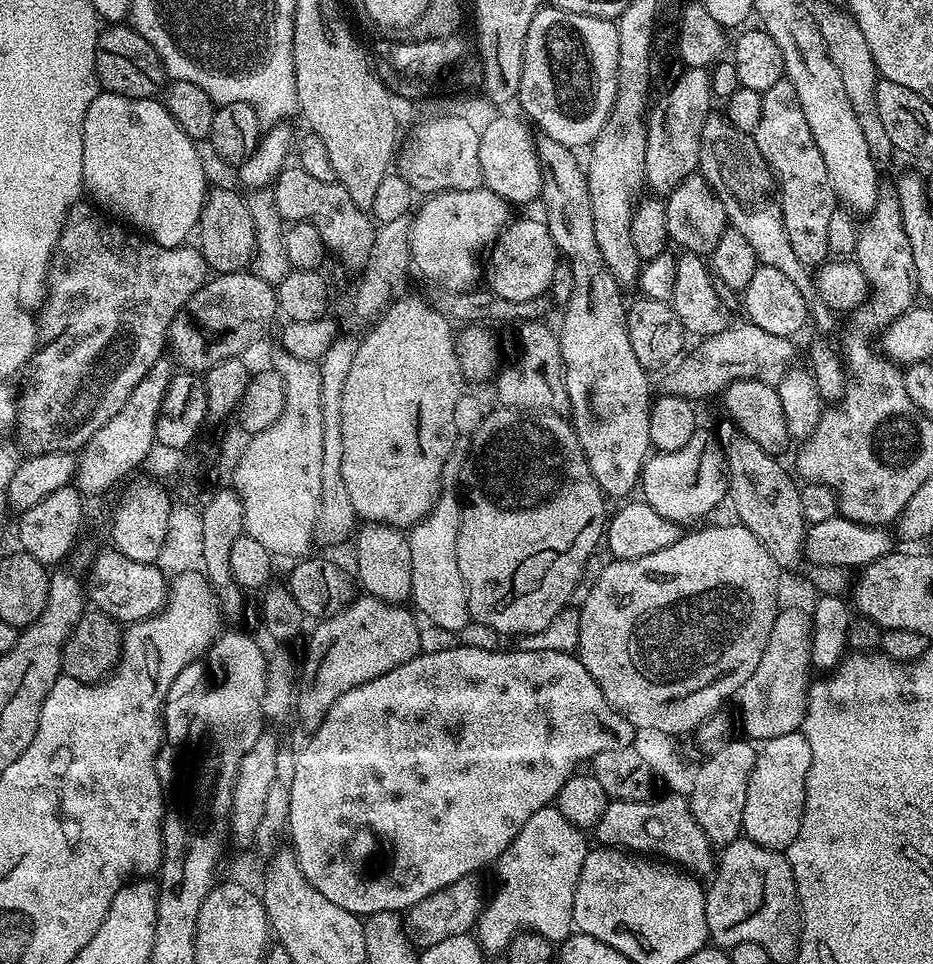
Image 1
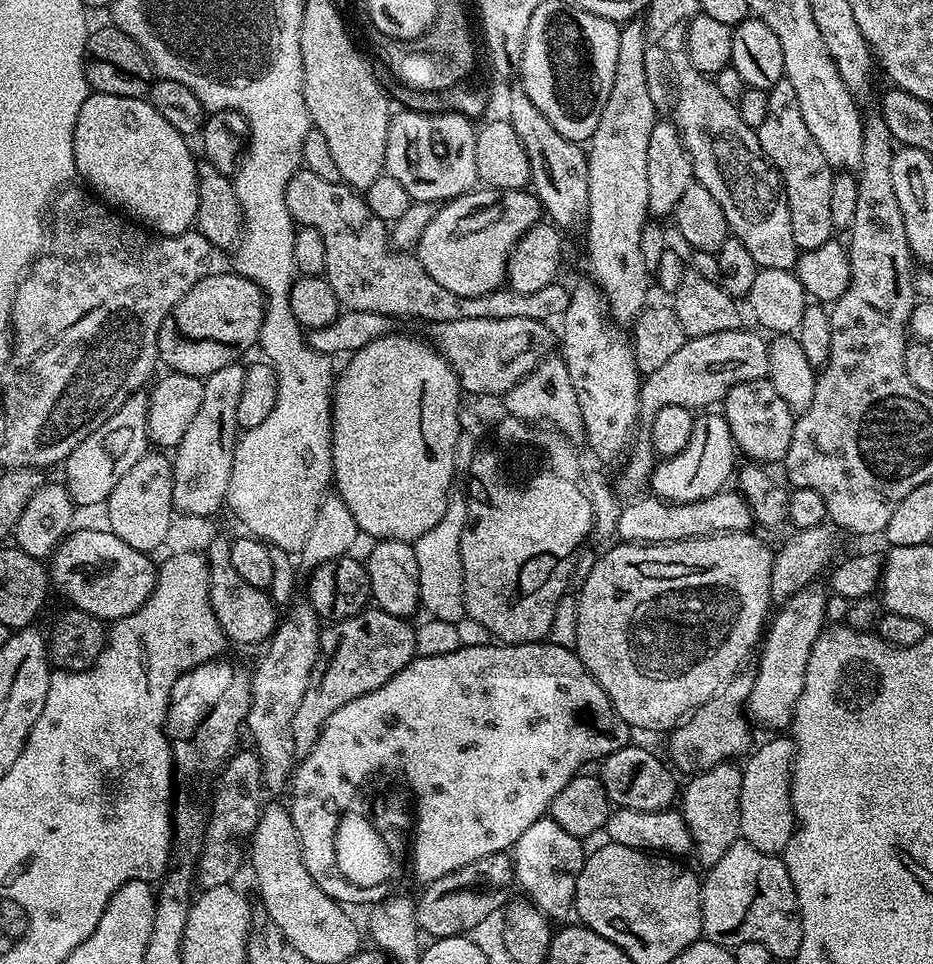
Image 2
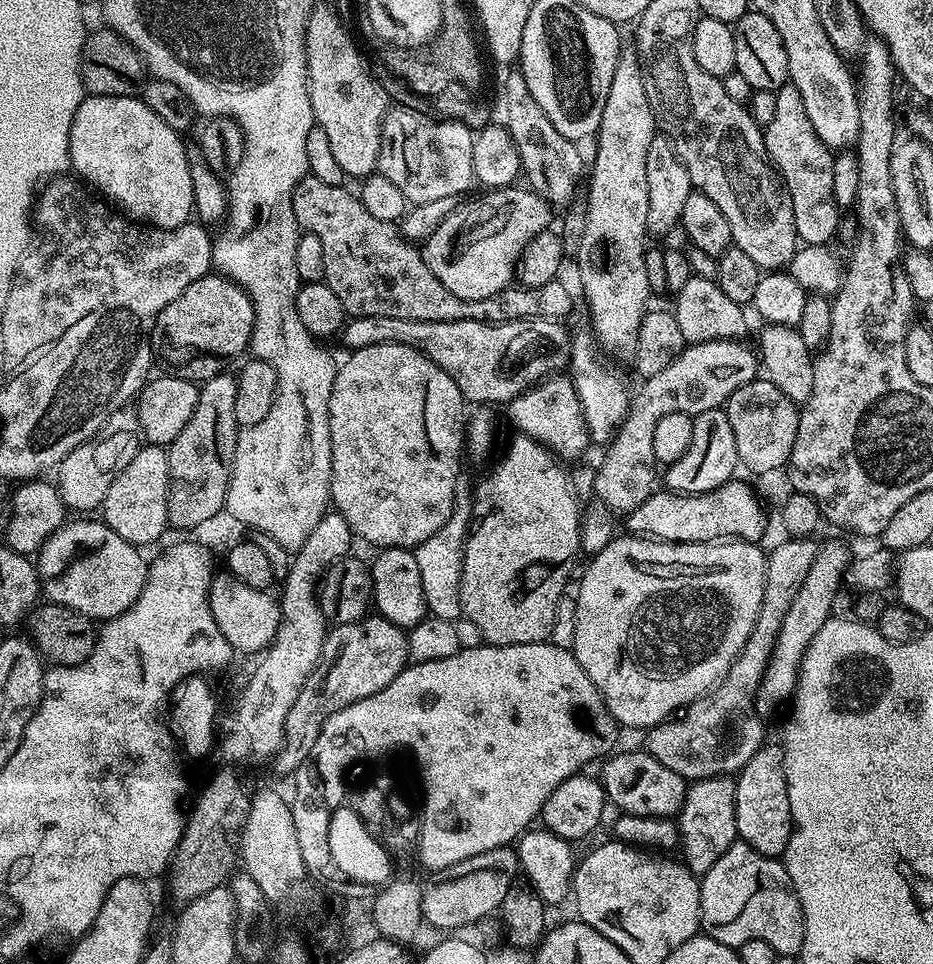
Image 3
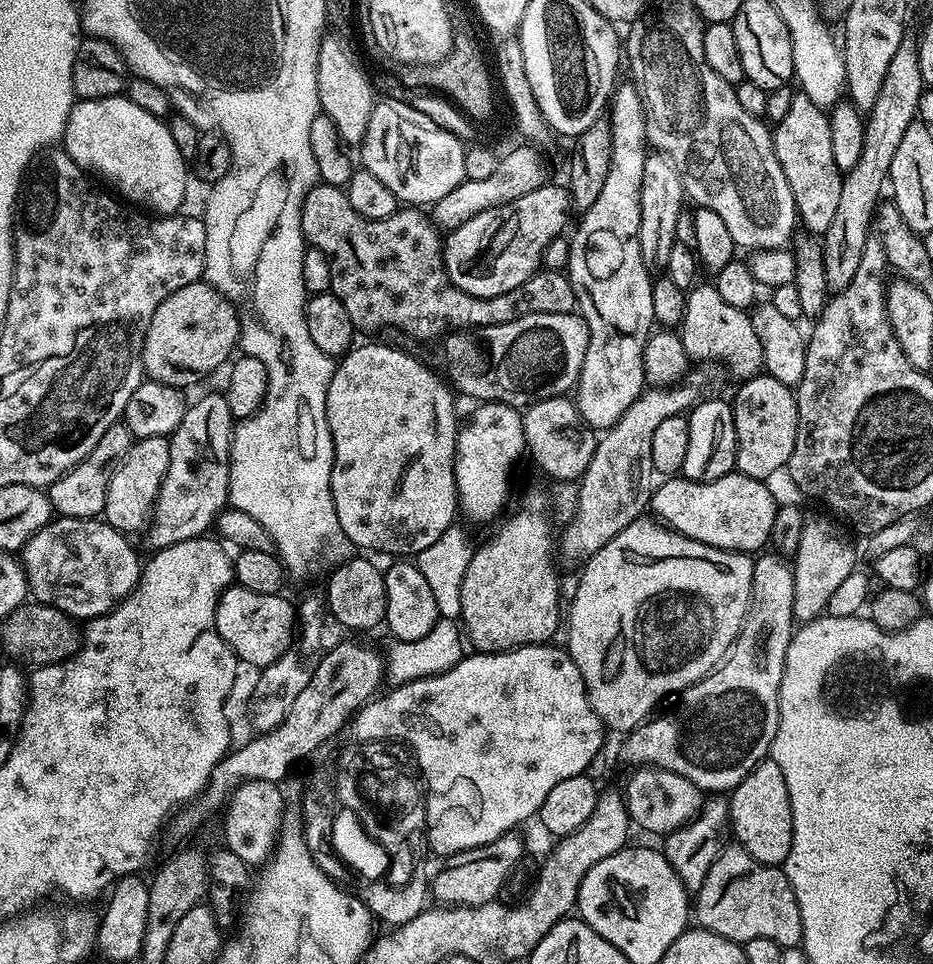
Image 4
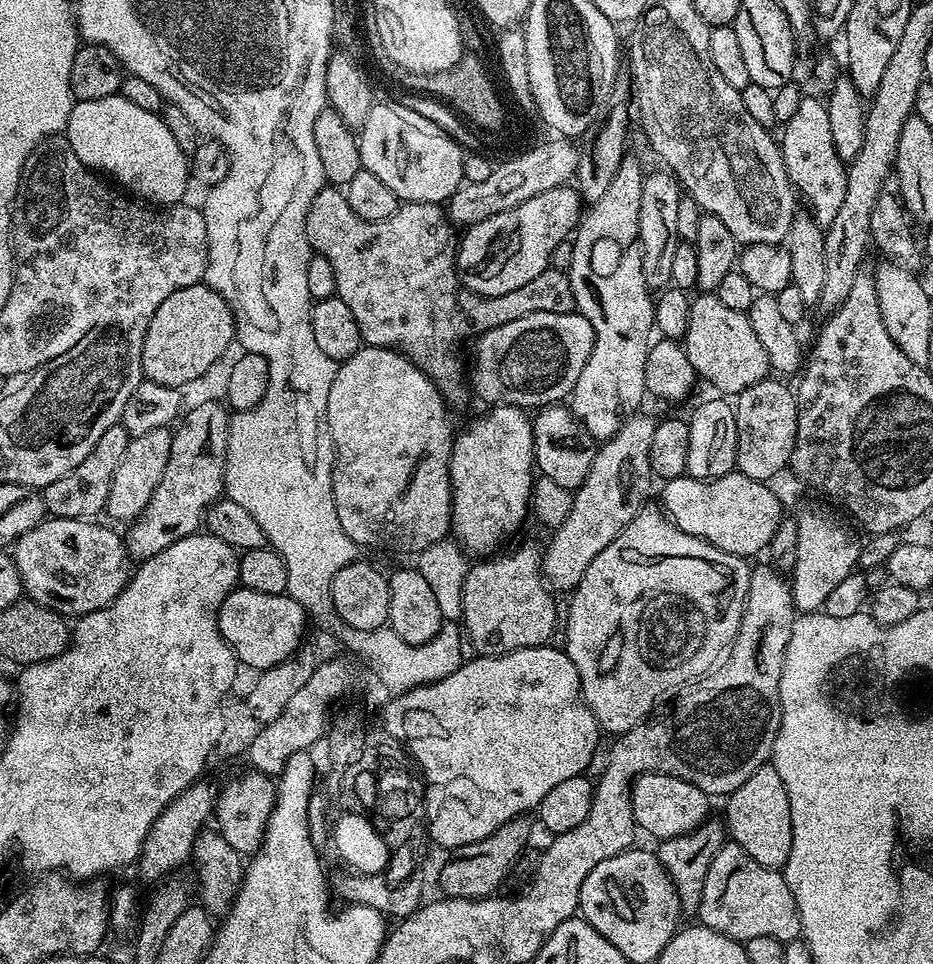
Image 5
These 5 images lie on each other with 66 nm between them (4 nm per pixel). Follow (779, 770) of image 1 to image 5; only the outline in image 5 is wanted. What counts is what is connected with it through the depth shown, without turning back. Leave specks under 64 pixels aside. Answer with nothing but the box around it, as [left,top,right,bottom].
[726,763,792,869]

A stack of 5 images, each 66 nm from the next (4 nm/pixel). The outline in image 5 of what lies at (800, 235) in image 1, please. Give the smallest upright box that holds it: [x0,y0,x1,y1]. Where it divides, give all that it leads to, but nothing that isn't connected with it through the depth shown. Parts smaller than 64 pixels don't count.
[778,95,848,226]

